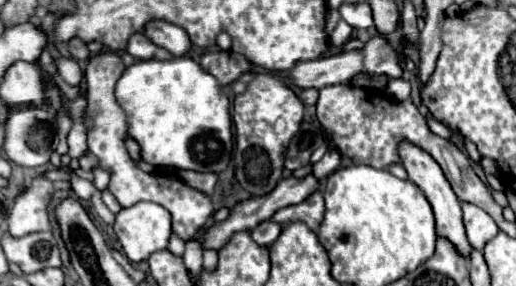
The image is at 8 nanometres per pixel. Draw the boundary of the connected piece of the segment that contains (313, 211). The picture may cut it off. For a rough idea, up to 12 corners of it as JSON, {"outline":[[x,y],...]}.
{"outline":[[313,191],[303,203],[289,205],[273,215],[275,223],[305,223],[317,231],[325,205]]}

